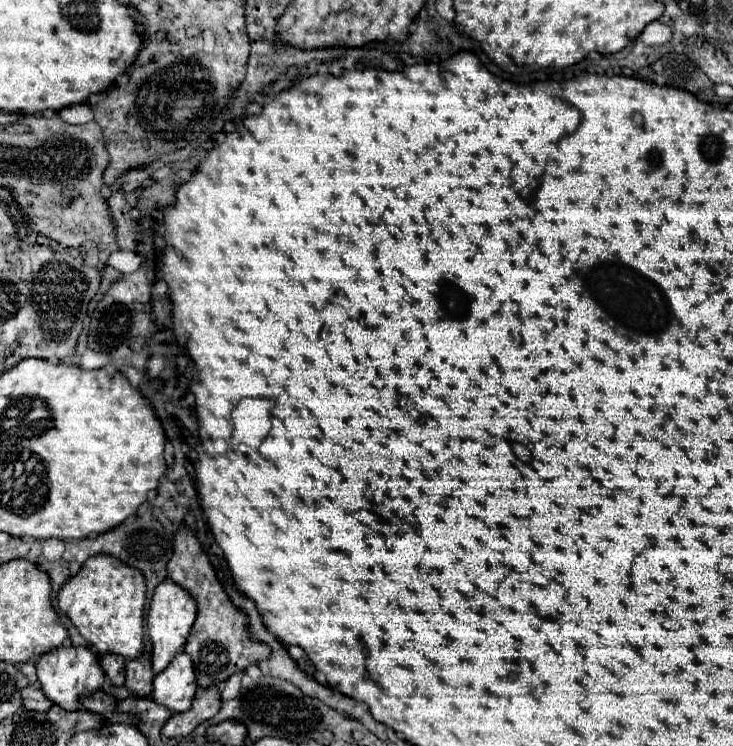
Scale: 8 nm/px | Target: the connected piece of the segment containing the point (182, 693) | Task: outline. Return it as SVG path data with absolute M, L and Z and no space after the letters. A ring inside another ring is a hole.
M177 653L177 657L167 665L165 671L155 675L153 681L153 701L169 707L173 713L191 709L197 691L195 671L191 657L187 653Z

